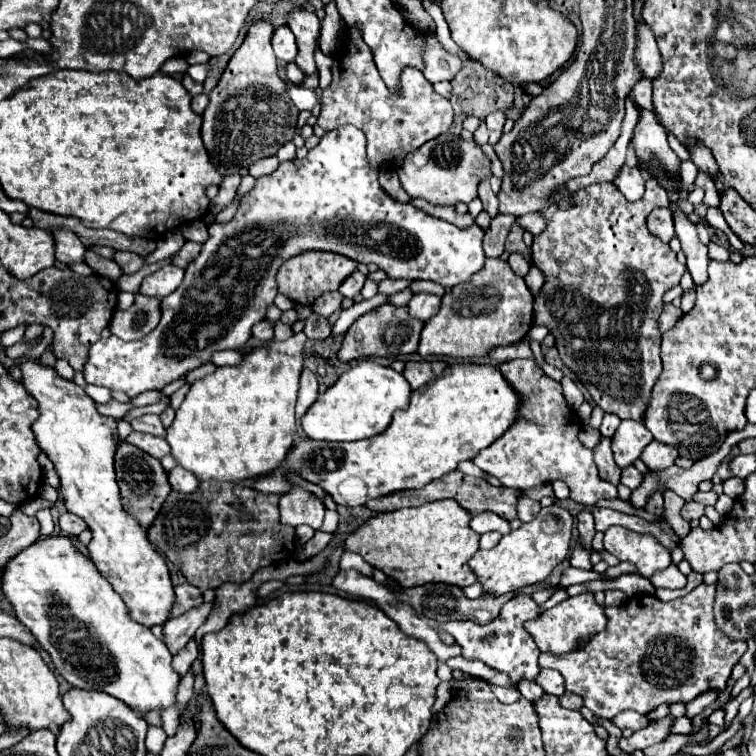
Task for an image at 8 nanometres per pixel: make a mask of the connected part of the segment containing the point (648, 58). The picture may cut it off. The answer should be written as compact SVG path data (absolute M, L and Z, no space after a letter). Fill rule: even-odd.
M646 21L636 23L636 65L642 73L642 77L650 79L650 81L654 81L662 69L660 49L658 49L656 39L652 37L652 31L648 29Z

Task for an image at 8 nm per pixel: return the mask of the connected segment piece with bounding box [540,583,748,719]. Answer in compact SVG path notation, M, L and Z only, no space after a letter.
M698 585L688 595L674 599L674 601L660 601L654 595L640 595L632 597L624 603L624 607L606 607L608 627L606 631L594 635L586 647L576 649L564 655L542 653L540 667L558 669L566 679L566 689L580 695L584 705L602 719L612 719L620 711L634 709L642 715L658 707L660 703L678 703L678 701L692 701L706 689L722 691L726 681L732 673L732 667L740 661L746 653L746 641L732 641L728 639L714 623L712 605L714 605L714 591L716 585Z

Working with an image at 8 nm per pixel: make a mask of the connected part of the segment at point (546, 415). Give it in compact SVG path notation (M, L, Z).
M534 359L506 361L500 365L500 371L524 401L522 419L518 421L520 425L512 425L512 429L508 429L500 441L482 449L474 457L474 463L482 471L494 475L504 487L524 491L540 483L562 479L570 487L570 499L586 507L594 507L600 499L616 499L616 485L600 479L592 451L584 449L584 445L578 441L582 421L568 409L560 383L548 377Z

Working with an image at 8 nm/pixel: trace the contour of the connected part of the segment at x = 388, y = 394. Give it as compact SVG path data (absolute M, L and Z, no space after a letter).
M360 361L338 377L338 381L318 397L302 417L302 429L310 439L324 441L360 441L384 433L392 423L396 409L408 409L410 385L402 373L382 367L374 361Z

